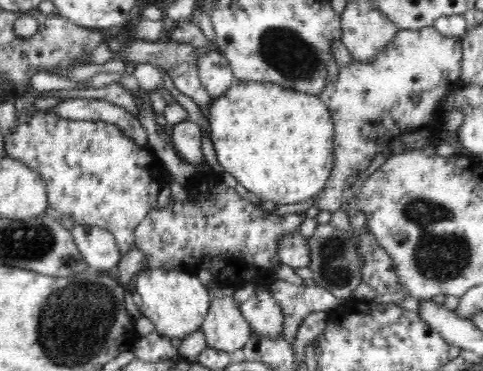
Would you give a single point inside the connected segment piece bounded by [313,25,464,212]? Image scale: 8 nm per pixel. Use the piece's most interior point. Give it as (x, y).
(396, 101)

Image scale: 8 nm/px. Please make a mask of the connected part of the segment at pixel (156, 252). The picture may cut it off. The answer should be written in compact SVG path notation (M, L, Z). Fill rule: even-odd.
M195 170L186 184L189 201L183 203L173 196L167 206L150 211L145 219L135 228L135 244L144 255L144 270L153 268L174 269L196 275L202 268L208 269L220 287L227 285L237 288L244 280L260 280L270 284L274 266L280 263L277 255L279 238L288 233L299 233L300 225L306 218L305 213L293 213L283 216L263 211L247 199L241 198L232 187L222 183L222 173Z

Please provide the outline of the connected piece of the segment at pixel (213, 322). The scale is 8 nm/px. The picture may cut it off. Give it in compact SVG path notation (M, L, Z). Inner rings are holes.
M233 295L212 297L201 329L206 336L207 347L228 353L242 349L252 332Z

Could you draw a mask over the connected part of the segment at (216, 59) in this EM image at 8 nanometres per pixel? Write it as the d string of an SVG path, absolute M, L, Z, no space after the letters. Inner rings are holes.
M203 50L196 65L202 86L212 100L222 96L236 81L226 57L218 50Z

